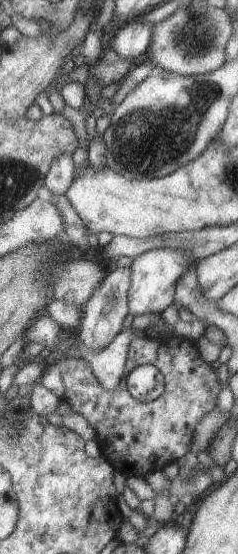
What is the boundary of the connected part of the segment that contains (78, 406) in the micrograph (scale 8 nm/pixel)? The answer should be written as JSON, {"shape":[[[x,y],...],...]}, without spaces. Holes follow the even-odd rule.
{"shape":[[[40,313],[30,323],[24,334],[25,341],[56,348],[56,366],[64,386],[64,400],[73,412],[80,414],[96,434],[95,442],[100,455],[115,471],[143,478],[147,472],[160,471],[192,450],[194,429],[204,414],[216,408],[216,394],[221,384],[210,363],[200,359],[195,341],[180,337],[144,338],[130,340],[127,346],[123,378],[114,390],[100,386],[91,366],[80,358],[62,358],[74,344],[74,337],[48,315]],[[64,336],[64,340],[60,340]],[[138,365],[152,365],[164,379],[162,394],[150,402],[140,402],[128,394],[125,378]]]}

